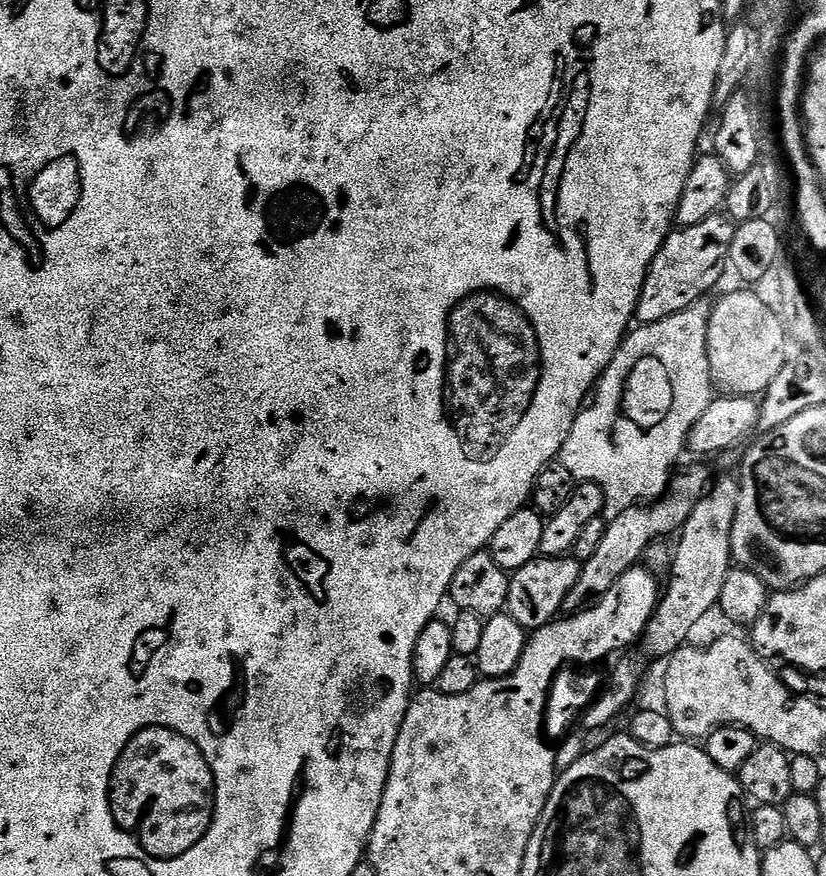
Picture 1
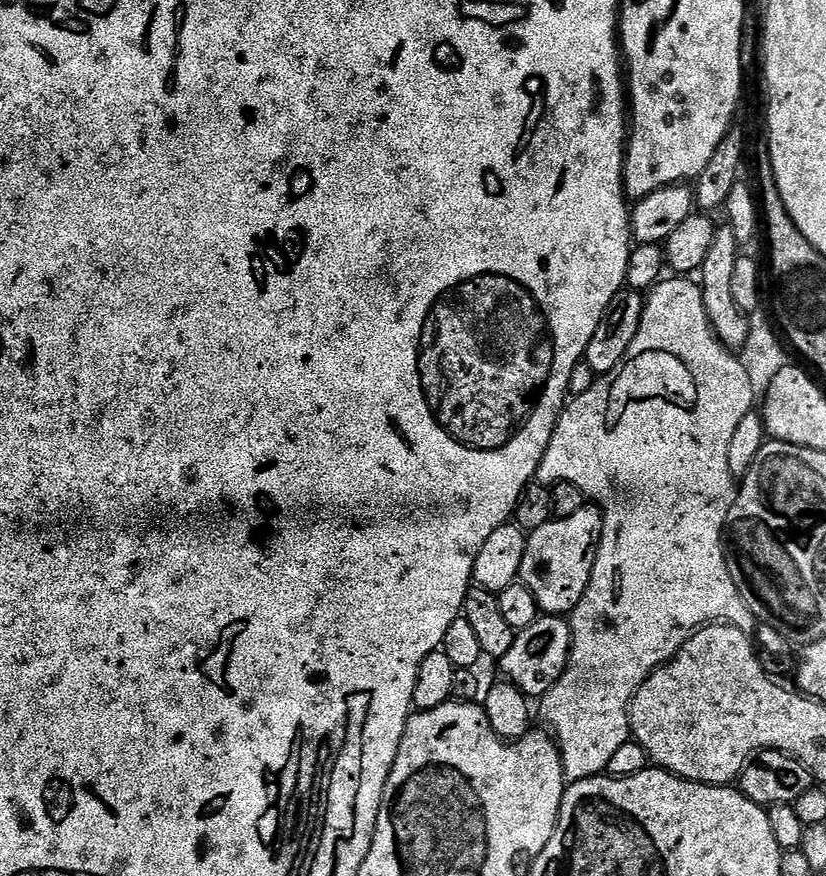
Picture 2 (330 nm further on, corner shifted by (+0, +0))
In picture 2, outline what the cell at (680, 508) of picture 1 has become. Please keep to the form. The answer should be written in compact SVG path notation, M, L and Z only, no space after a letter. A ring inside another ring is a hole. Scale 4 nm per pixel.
M541 615L539 620L534 622L534 626L526 626L526 630L517 632L514 638L514 646L510 646L510 651L499 657L501 677L506 678L507 683L524 691L524 695L529 698L542 698L562 678L565 668L568 666L568 655L572 653L572 626L565 617Z

